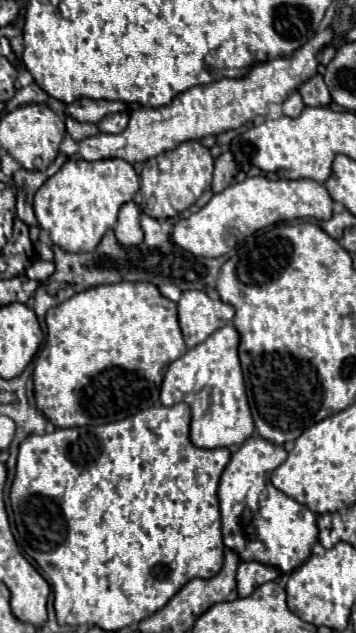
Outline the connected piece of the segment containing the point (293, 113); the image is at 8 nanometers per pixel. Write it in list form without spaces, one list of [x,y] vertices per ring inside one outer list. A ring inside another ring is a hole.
[[[293,93],[293,95],[283,103],[283,113],[285,113],[287,117],[297,117],[303,109],[305,109],[305,103],[303,103],[303,99],[301,99],[299,93]]]

